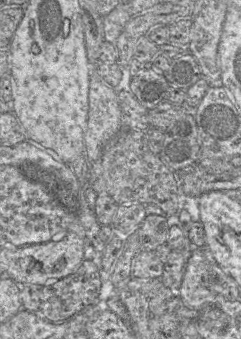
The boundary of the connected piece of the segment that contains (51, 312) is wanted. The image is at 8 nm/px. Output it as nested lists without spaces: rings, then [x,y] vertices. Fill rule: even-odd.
[[[84,259],[69,276],[42,287],[39,311],[49,322],[65,322],[100,301],[100,290],[99,269]]]

